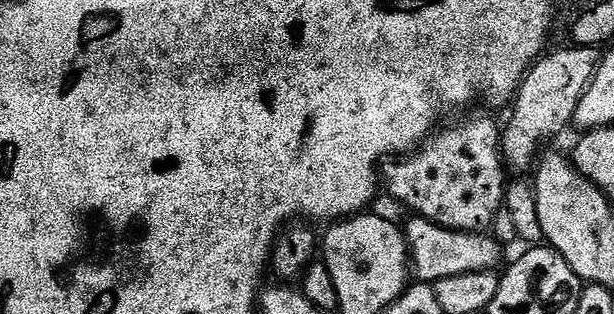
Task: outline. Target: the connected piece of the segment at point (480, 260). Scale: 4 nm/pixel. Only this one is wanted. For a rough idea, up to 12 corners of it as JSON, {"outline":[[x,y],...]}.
{"outline":[[421,217],[404,223],[412,275],[433,285],[494,273],[493,234],[453,231]]}

